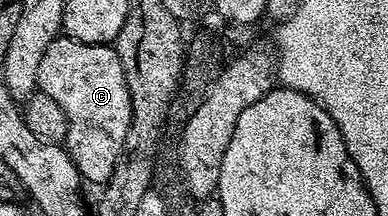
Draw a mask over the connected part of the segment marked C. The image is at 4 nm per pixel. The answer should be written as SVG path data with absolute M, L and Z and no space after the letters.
M60 37L53 40L49 45L49 49L45 49L45 53L41 57L41 63L37 65L37 87L40 92L48 94L65 113L65 117L67 118L65 150L69 153L73 165L77 165L80 175L83 176L88 184L106 184L113 173L113 165L117 165L117 157L121 157L121 145L125 145L125 133L129 133L129 125L131 124L131 94L127 88L125 73L123 72L123 66L119 60L119 54L115 51L114 46L105 43L82 43L76 39L68 39L66 37Z

